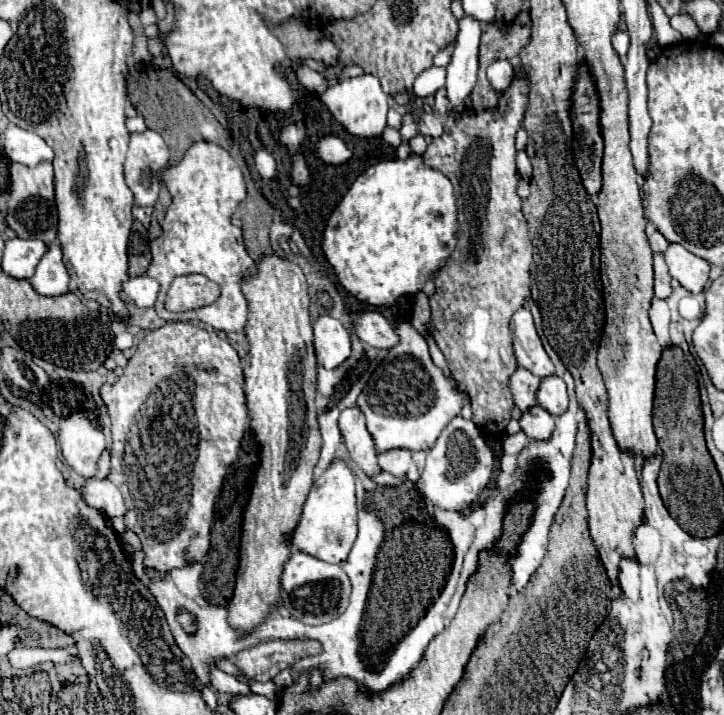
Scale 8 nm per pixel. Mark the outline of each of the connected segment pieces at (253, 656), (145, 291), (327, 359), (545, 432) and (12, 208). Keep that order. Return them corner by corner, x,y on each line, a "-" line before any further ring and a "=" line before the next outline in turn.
314,639
263,640
240,651
236,665
256,681
270,681
282,669
290,669
298,659
318,655
322,645
=
142,275
142,277
134,277
128,279
124,283
124,293
138,305
138,307
152,307
156,303
160,285
156,279
=
320,315
314,321
313,331
315,355
319,365
334,369
350,357
350,333
338,319
=
534,405
532,409
522,413
520,427
532,439
548,439
554,431
554,419
546,409
542,409
540,405
=
20,163
10,165
10,203
8,203
8,227
12,227
22,239
42,239
52,243
56,239
58,215
54,203
54,169
52,163
40,163
38,167
26,167

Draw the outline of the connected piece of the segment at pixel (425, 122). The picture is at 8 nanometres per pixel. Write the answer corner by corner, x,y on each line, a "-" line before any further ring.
430,111
430,113
422,113
420,115
420,123
418,123
418,129
420,129
420,133
424,135
424,137
440,137
442,135
442,131
444,131
444,127
442,127
442,123
440,123
440,119

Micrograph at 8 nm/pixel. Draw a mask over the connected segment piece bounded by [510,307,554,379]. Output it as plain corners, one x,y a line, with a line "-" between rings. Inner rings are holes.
518,309
512,315
510,321
510,329
512,329
512,345
514,345
514,355
520,367
532,371
532,375
536,377
548,377
554,373
554,365
550,361
550,357
546,355
542,341
536,333
534,321
532,321
532,313
528,309

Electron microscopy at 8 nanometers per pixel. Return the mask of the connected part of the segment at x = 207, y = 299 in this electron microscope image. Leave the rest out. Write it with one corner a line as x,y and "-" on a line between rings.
182,275
174,279
168,291
166,309
192,311
214,303
218,297
220,297
220,287
214,281
206,279
204,275

